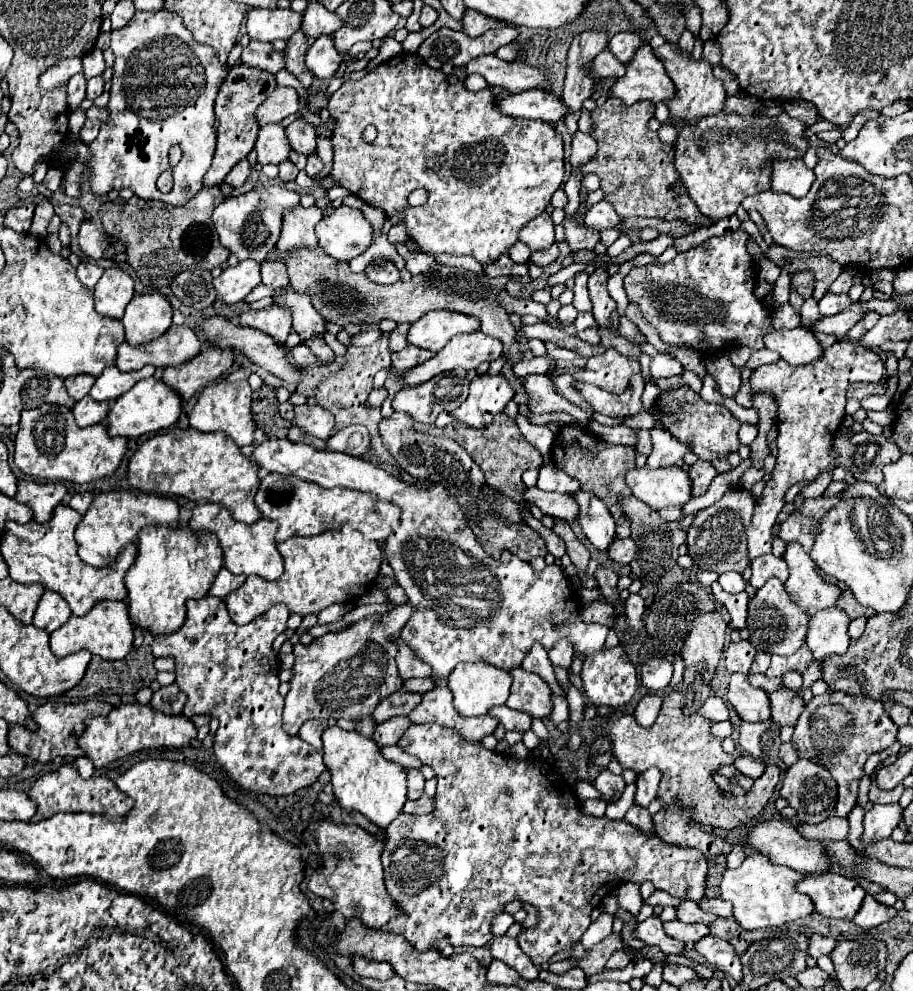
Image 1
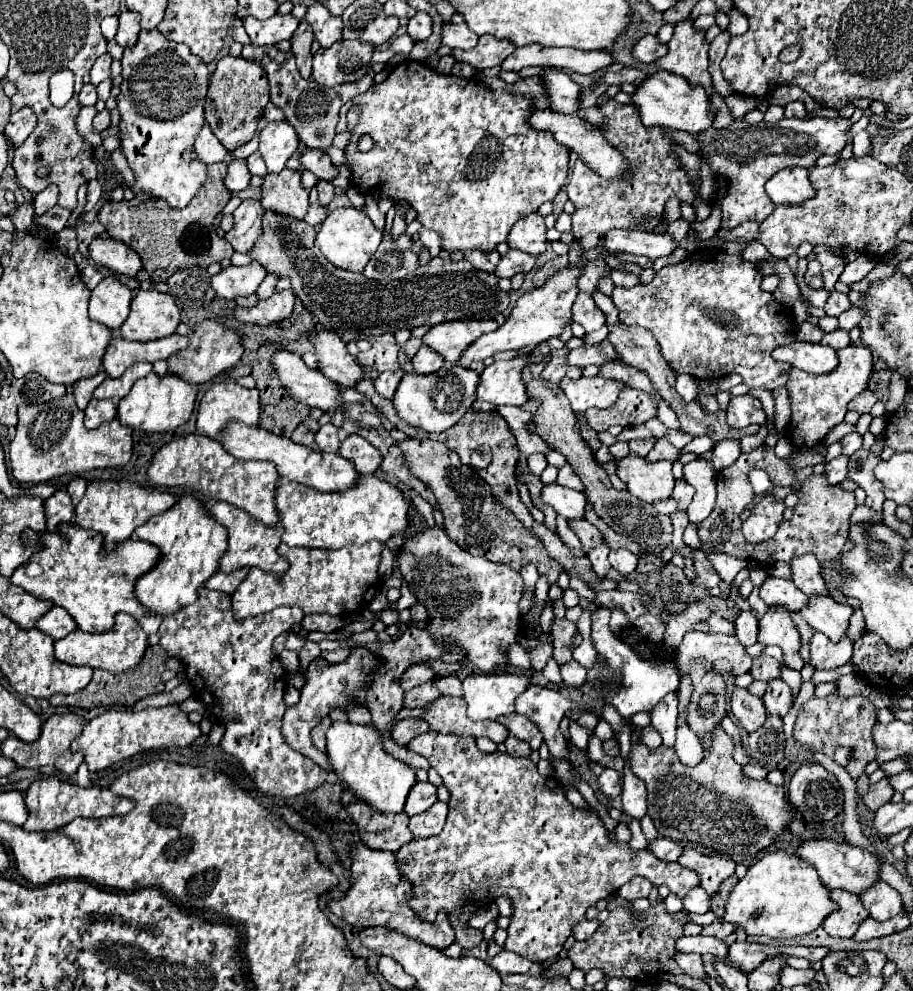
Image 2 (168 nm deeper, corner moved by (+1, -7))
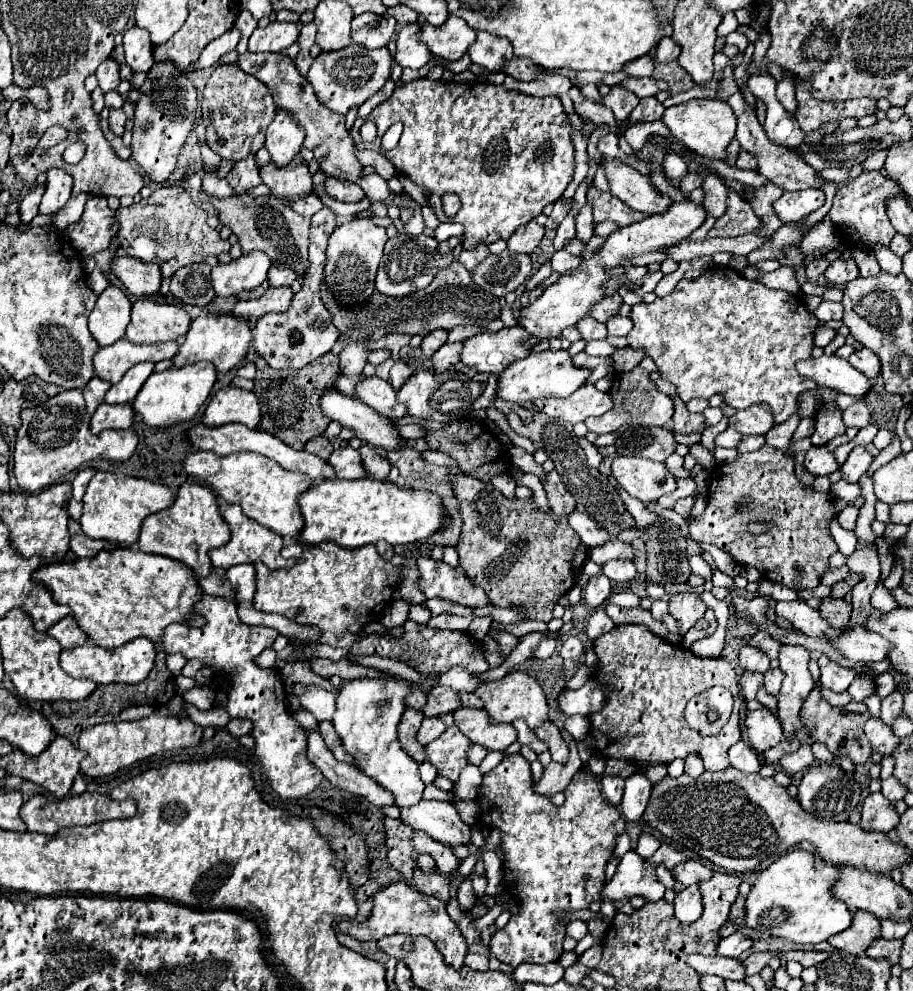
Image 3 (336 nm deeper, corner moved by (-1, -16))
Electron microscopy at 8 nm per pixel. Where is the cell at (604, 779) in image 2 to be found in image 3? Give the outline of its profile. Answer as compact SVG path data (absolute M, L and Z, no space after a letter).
M603 776L603 778L601 778L603 796L605 796L613 806L619 806L619 804L621 804L623 786L625 786L625 780L619 778L619 776Z

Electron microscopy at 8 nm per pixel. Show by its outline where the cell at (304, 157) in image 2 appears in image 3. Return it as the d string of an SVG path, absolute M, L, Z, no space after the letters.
M327 178L325 188L327 188L327 192L335 200L341 200L341 202L359 202L359 200L365 198L365 194L361 192L361 188L357 184L353 184L353 182L347 182L347 180Z

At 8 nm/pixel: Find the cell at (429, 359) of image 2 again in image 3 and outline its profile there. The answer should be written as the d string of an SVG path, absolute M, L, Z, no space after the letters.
M455 342L455 344L443 344L435 354L433 354L433 370L435 372L443 372L447 368L451 368L455 362L459 362L461 356L461 346L463 342Z

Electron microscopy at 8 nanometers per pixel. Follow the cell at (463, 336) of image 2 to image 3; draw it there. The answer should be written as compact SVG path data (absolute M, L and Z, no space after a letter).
M521 326L501 328L499 332L475 334L463 342L461 362L477 372L499 376L511 362L527 358L533 348L523 344L527 330Z

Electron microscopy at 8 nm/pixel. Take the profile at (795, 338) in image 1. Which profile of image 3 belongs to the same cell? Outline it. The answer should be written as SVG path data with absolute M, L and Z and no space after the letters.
M823 354L821 358L801 360L797 364L797 372L805 378L811 378L819 386L851 396L867 396L873 388L873 382L863 372L853 368L847 360L839 356Z

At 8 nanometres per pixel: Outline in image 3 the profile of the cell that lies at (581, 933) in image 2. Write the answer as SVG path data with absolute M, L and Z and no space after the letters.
M575 920L575 922L569 922L567 924L567 936L575 938L575 940L581 940L585 934L587 934L587 924L581 922L581 920Z

